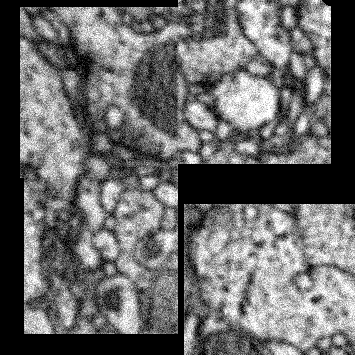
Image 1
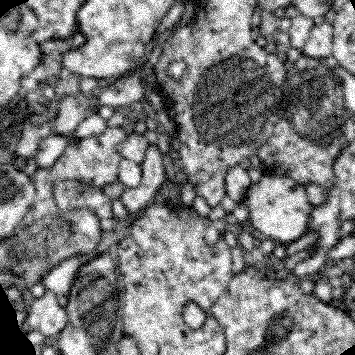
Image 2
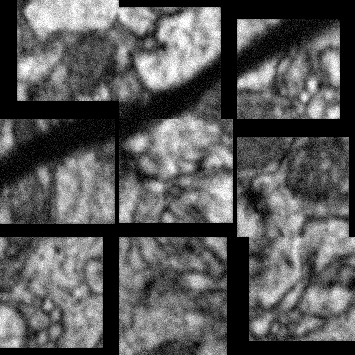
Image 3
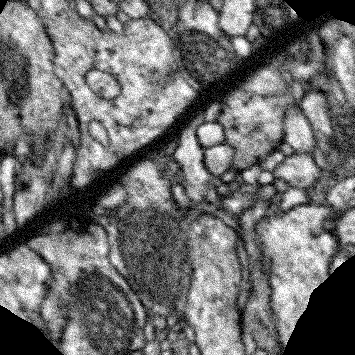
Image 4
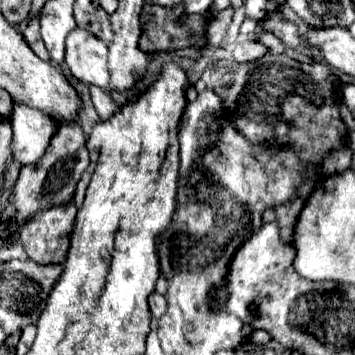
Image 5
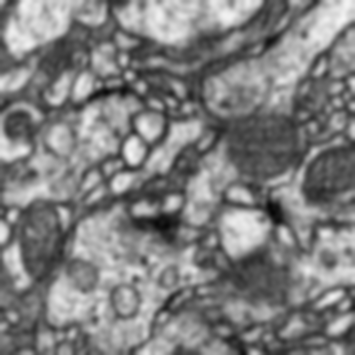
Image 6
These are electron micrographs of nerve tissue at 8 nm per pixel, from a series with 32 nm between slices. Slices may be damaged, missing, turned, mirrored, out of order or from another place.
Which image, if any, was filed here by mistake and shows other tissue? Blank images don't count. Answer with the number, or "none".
5

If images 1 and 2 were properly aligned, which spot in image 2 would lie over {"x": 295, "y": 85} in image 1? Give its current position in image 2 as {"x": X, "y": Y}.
{"x": 329, "y": 238}

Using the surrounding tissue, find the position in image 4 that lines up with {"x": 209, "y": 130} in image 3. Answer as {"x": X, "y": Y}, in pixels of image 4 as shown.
{"x": 139, "y": 198}

